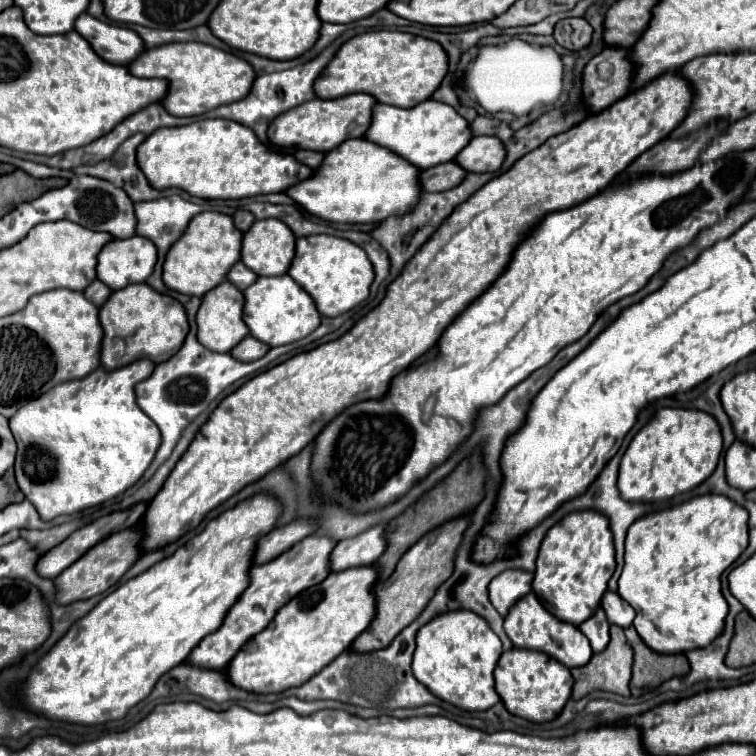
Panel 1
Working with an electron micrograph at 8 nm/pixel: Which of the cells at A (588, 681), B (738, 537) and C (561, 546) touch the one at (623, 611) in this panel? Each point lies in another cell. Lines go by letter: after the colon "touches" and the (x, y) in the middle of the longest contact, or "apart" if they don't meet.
A: touches (617, 625)
B: touches (628, 604)
C: touches (602, 596)

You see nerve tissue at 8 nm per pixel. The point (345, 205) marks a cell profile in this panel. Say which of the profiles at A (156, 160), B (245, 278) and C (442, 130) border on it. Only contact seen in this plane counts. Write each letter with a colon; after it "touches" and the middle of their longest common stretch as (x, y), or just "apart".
A: touches (299, 181)
B: apart
C: touches (392, 152)

